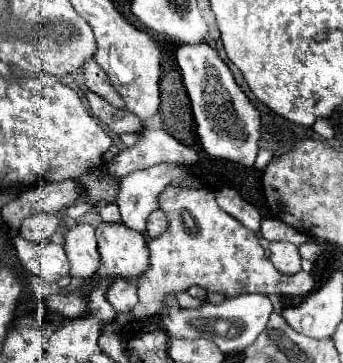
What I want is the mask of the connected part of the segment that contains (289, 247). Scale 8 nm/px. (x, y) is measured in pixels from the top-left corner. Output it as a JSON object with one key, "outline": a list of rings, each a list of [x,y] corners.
{"outline":[[[270,242],[270,260],[284,274],[296,274],[302,270],[300,268],[302,258],[298,254],[298,246],[290,242]]]}

